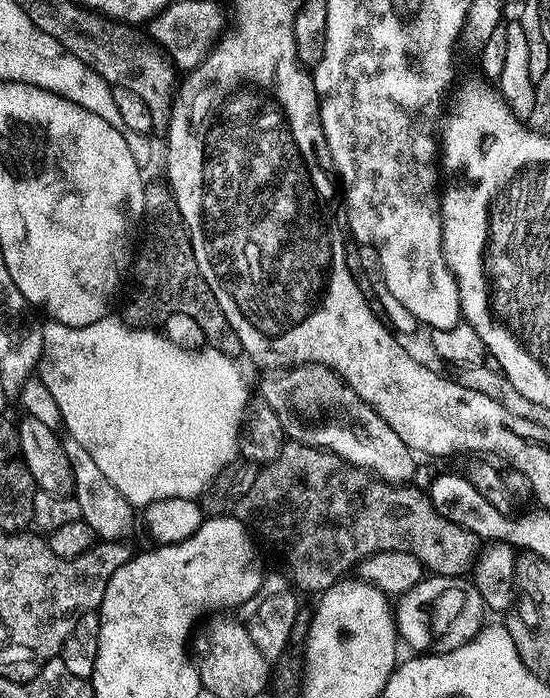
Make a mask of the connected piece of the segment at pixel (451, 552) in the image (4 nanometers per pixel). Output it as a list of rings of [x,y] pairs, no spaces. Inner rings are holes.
[[[416,489],[414,491],[406,490],[405,492],[394,492],[390,502],[401,503],[401,507],[407,508],[412,512],[404,522],[410,522],[410,542],[414,544],[417,559],[427,571],[436,576],[453,576],[461,577],[467,575],[472,565],[477,563],[480,554],[480,545],[482,540],[473,532],[468,531],[465,527],[459,525],[445,513],[439,512],[439,509],[422,494],[423,491]]]

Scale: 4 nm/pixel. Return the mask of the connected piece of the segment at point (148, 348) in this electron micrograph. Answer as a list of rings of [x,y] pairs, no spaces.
[[[112,314],[84,327],[74,327],[47,321],[42,327],[43,336],[42,362],[40,364],[40,380],[52,394],[60,410],[63,427],[67,428],[76,446],[88,452],[94,464],[98,466],[105,478],[126,501],[135,508],[148,502],[164,500],[193,500],[202,490],[211,487],[212,481],[237,455],[239,437],[248,412],[248,388],[240,372],[239,365],[230,358],[220,356],[215,350],[206,346],[200,348],[194,355],[173,348],[163,333],[152,328],[134,327],[119,316]]]

